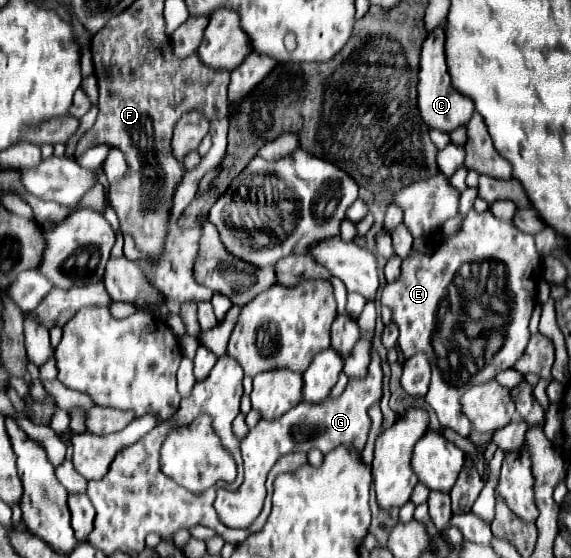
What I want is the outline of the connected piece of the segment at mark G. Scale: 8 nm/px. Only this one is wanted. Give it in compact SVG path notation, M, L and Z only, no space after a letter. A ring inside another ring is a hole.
M372 348L372 360L370 360L366 376L360 380L350 378L346 390L338 398L324 400L318 404L300 402L298 406L294 406L290 412L286 412L284 416L280 416L276 420L270 420L270 422L260 420L240 444L242 458L244 458L242 486L234 492L226 490L226 488L216 490L214 508L220 516L220 520L232 528L248 528L252 524L252 520L260 514L264 498L266 498L266 488L264 488L266 476L268 476L270 468L274 466L274 462L284 454L308 452L312 448L318 448L320 452L328 454L338 444L346 444L356 450L362 450L364 442L368 438L368 430L370 430L368 408L374 402L382 400L382 380L384 380L384 372L382 372L380 356Z

